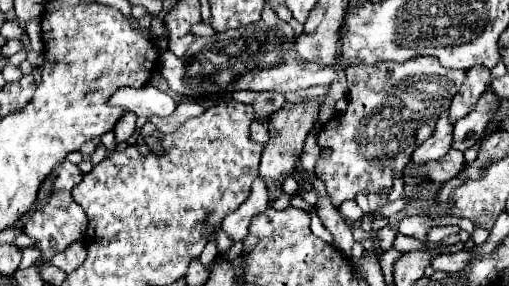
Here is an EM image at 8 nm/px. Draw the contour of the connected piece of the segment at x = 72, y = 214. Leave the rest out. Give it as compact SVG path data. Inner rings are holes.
M67 160L61 162L59 176L55 178L55 186L53 186L53 192L49 196L49 202L43 208L39 208L39 210L29 212L27 218L25 218L25 234L37 240L37 248L43 252L43 260L41 262L47 262L57 252L67 250L73 242L81 240L85 230L87 230L87 216L83 214L83 210L71 198L71 190L79 184L81 176L83 176L83 172L79 170L77 164L71 164Z

